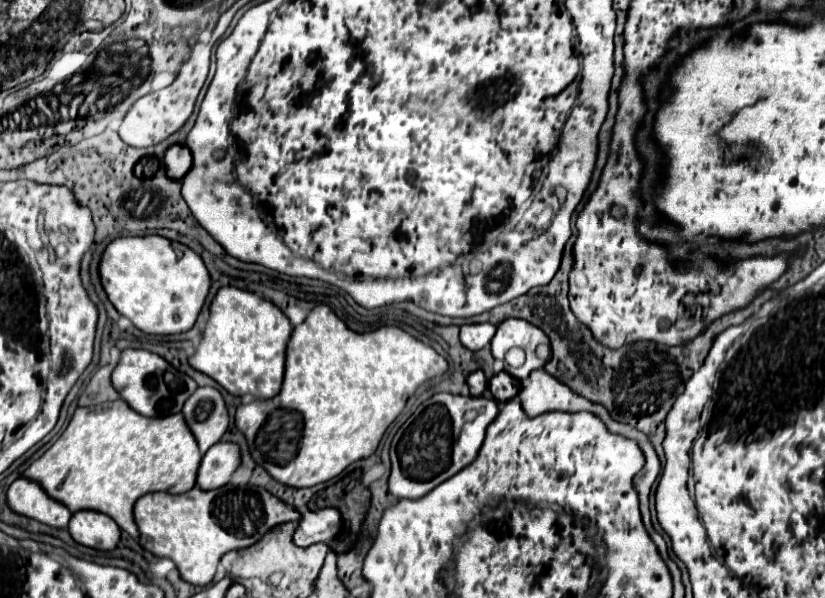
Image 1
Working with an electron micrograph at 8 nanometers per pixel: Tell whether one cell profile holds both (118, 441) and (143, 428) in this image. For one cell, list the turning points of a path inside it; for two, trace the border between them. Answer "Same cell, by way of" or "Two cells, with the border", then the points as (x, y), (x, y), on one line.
Same cell, by way of (129, 427)

